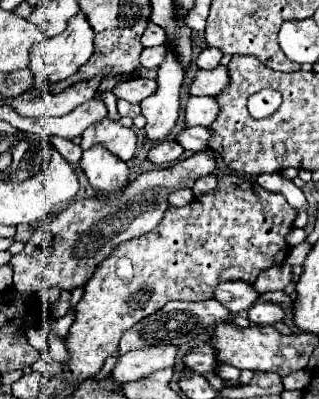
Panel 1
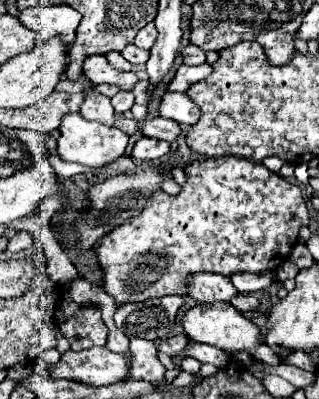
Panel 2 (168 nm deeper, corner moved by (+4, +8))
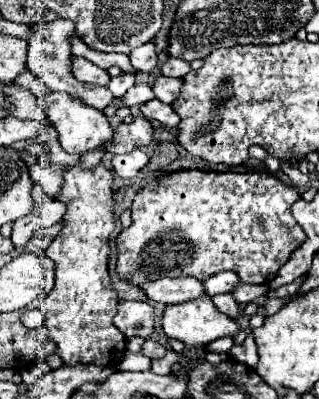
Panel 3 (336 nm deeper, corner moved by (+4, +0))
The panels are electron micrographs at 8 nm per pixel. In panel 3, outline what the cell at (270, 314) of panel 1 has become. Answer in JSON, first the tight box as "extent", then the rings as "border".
{"extent":[213,294,241,320],"border":[[[217,294],[217,296],[213,296],[213,304],[217,306],[219,312],[227,314],[227,316],[233,318],[233,320],[241,314],[241,306],[233,300],[231,294]]]}

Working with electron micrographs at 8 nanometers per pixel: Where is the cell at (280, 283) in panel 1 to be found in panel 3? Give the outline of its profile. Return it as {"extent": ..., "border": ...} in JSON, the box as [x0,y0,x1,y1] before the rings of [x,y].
{"extent":[203,272,239,296],"border":[[[219,272],[219,274],[203,280],[205,292],[207,292],[209,296],[223,294],[223,292],[231,292],[237,284],[239,284],[239,280],[237,280],[237,276],[233,276],[233,272]]]}

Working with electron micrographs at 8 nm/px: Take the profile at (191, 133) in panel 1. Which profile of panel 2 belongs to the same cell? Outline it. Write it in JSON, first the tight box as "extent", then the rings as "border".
{"extent":[141,116,181,142],"border":[[[161,116],[145,120],[141,130],[143,130],[143,136],[165,140],[165,142],[175,142],[181,136],[181,124],[167,120],[167,118],[161,118]]]}

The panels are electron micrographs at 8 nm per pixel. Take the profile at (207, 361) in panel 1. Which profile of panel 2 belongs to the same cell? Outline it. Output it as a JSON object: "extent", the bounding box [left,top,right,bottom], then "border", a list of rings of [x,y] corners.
{"extent":[159,334,189,356],"border":[[[179,334],[179,336],[173,336],[173,338],[167,338],[167,340],[163,340],[161,342],[161,346],[159,346],[159,352],[165,352],[167,356],[177,356],[177,354],[181,354],[187,346],[189,346],[189,336],[187,334]]]}

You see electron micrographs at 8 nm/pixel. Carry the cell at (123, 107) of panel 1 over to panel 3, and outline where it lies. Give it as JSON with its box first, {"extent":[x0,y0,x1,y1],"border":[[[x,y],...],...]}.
{"extent":[105,84,153,118],"border":[[[139,84],[139,86],[133,86],[127,90],[127,94],[123,98],[115,98],[109,108],[105,108],[105,116],[111,118],[121,106],[139,106],[139,104],[145,104],[149,100],[153,100],[153,90],[147,86],[147,84]]]}

